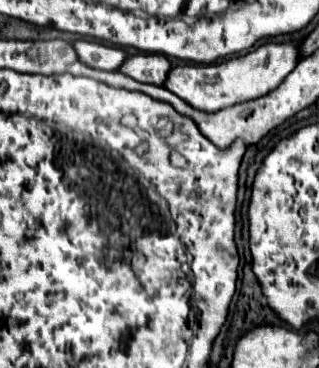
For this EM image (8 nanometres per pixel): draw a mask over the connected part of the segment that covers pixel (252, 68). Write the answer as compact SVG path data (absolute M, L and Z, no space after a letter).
M298 42L288 44L264 44L246 56L230 58L220 64L208 66L174 66L164 86L178 94L186 104L202 112L218 112L238 102L248 102L272 92L298 64Z

